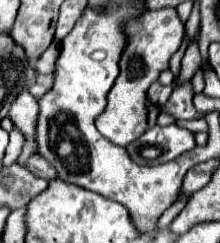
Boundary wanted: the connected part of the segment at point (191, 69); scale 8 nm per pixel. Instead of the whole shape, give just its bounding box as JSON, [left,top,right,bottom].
[177,39,201,85]

